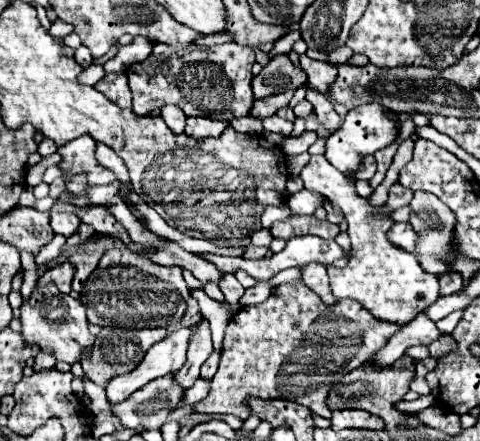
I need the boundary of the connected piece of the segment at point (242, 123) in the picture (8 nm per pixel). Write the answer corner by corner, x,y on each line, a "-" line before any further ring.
245,116
230,121
230,126
237,132
250,136
261,135
263,133
262,121
250,116

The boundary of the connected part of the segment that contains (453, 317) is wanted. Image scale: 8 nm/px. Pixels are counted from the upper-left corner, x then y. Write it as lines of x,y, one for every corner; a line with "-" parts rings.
453,311
453,313
449,313
445,319
437,321
437,329
439,329
443,335
451,335
461,317
463,317
463,311

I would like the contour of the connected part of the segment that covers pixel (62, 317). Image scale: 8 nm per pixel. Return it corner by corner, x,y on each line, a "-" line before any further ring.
55,285
35,287
31,299
21,305
21,323
25,341
29,345
37,345
43,353
51,353
57,361
75,365
81,363
85,351
91,353
93,349
95,337
89,333
85,307
79,299
63,295
59,289
55,289

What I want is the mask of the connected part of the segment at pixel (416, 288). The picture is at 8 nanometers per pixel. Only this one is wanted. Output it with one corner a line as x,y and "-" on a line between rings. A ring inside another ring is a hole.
313,155
311,161
303,167
301,179
305,189
321,193
331,203
339,205
349,221
349,237
353,245
353,259
343,269
329,267
331,291
337,299
355,299
359,301
375,319
405,325
413,321
421,311
433,305
439,299
439,281
435,275
427,275
417,259
395,245
389,243
387,231
393,225
393,219
387,215
381,219
377,215
379,207
371,207
367,199
355,193
355,181
343,177
323,155

